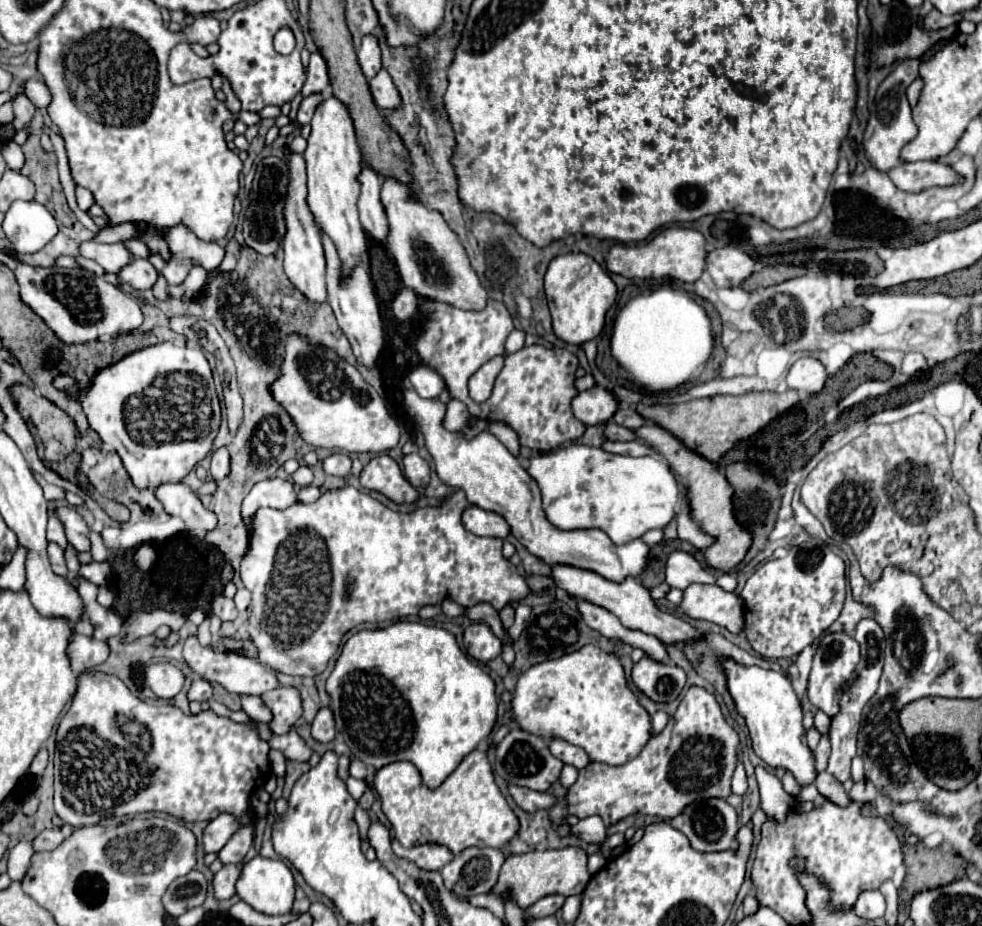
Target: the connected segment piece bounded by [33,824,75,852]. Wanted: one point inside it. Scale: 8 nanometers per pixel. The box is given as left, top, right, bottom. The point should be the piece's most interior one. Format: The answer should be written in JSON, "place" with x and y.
{"place":[48,839]}

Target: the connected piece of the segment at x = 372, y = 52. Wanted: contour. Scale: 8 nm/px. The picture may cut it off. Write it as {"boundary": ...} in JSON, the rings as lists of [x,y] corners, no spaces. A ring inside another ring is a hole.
{"boundary":[[[365,36],[361,48],[357,50],[357,58],[361,64],[361,70],[367,80],[371,80],[381,70],[381,48],[379,42],[373,36]]]}

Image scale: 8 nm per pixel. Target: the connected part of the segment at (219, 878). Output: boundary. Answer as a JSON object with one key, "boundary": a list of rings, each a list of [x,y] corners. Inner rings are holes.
{"boundary":[[[227,864],[223,866],[215,878],[213,878],[213,888],[215,888],[215,896],[219,900],[231,898],[235,894],[235,882],[237,882],[237,864]]]}

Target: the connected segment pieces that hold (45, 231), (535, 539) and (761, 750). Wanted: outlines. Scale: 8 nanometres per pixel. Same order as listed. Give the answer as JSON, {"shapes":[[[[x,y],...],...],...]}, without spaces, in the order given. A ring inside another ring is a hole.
{"shapes":[[[[15,200],[5,212],[3,232],[19,254],[33,254],[55,238],[57,222],[43,204]]],[[[405,390],[405,408],[415,424],[421,424],[425,434],[425,446],[435,458],[437,476],[467,494],[467,500],[483,510],[501,514],[511,526],[511,534],[521,540],[521,544],[541,562],[549,566],[575,566],[581,570],[591,570],[611,582],[623,582],[627,576],[639,578],[645,572],[649,560],[649,546],[637,538],[629,544],[613,544],[607,532],[599,528],[591,530],[559,530],[555,528],[541,506],[541,490],[529,472],[519,464],[519,460],[491,434],[483,432],[473,440],[465,440],[461,434],[447,432],[441,426],[443,402],[431,402],[419,398],[413,390]]],[[[725,662],[729,692],[737,704],[739,714],[745,718],[755,754],[771,768],[783,768],[795,776],[799,786],[809,786],[817,778],[815,756],[807,746],[807,730],[803,728],[803,710],[791,686],[789,676],[775,670],[757,666],[745,668],[735,662]]]]}

